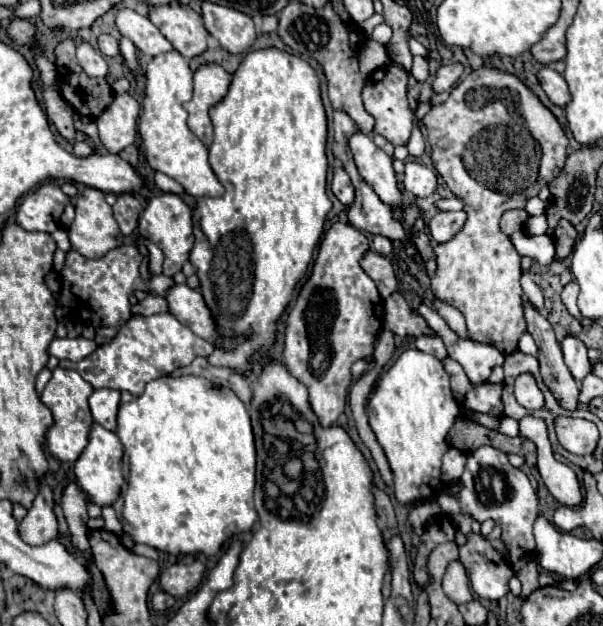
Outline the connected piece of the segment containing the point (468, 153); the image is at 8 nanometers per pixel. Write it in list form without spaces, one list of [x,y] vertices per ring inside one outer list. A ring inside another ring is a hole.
[[[482,67],[472,71],[462,83],[458,83],[450,97],[432,107],[424,117],[428,129],[428,141],[432,145],[432,163],[444,177],[450,191],[462,197],[468,213],[466,225],[448,243],[434,243],[436,275],[432,277],[432,293],[446,305],[456,307],[466,317],[468,337],[478,343],[494,345],[500,353],[510,355],[518,349],[518,339],[526,331],[524,301],[520,287],[520,255],[516,253],[510,237],[506,237],[498,223],[504,211],[522,209],[526,199],[538,195],[542,185],[548,185],[560,175],[566,161],[568,137],[548,107],[516,77],[494,67]],[[484,183],[502,183],[502,193],[488,189]]]

